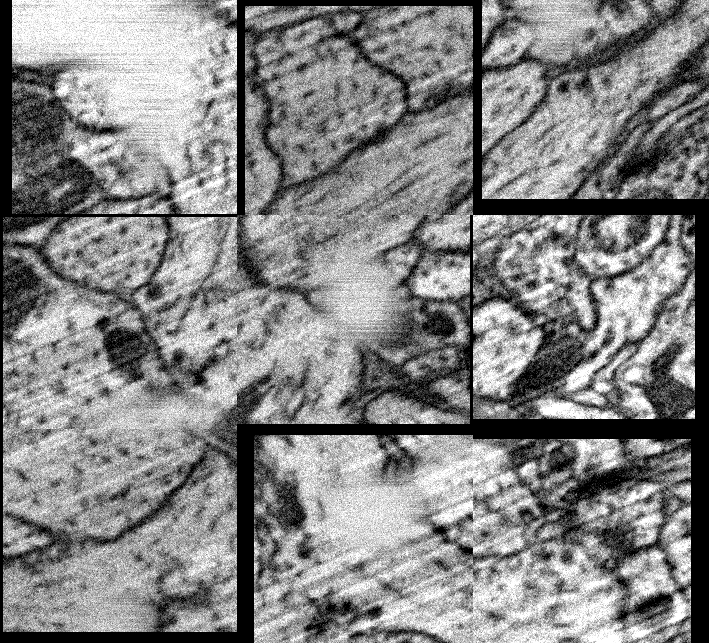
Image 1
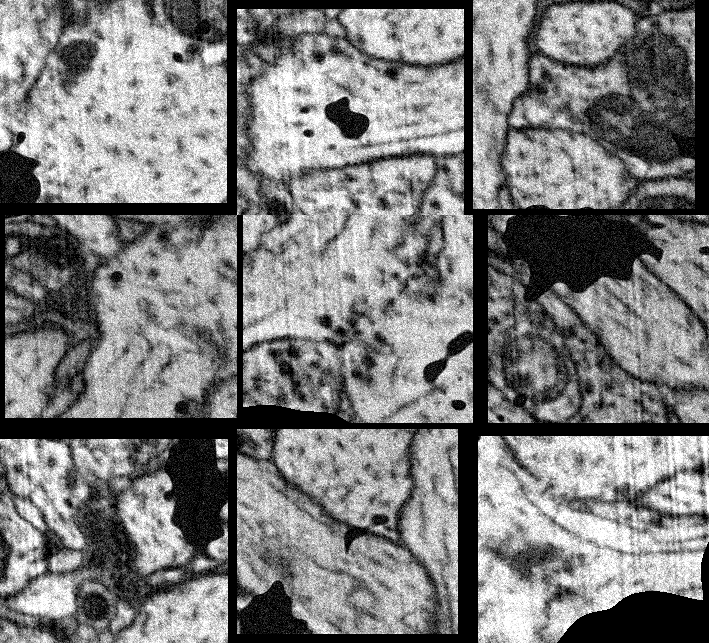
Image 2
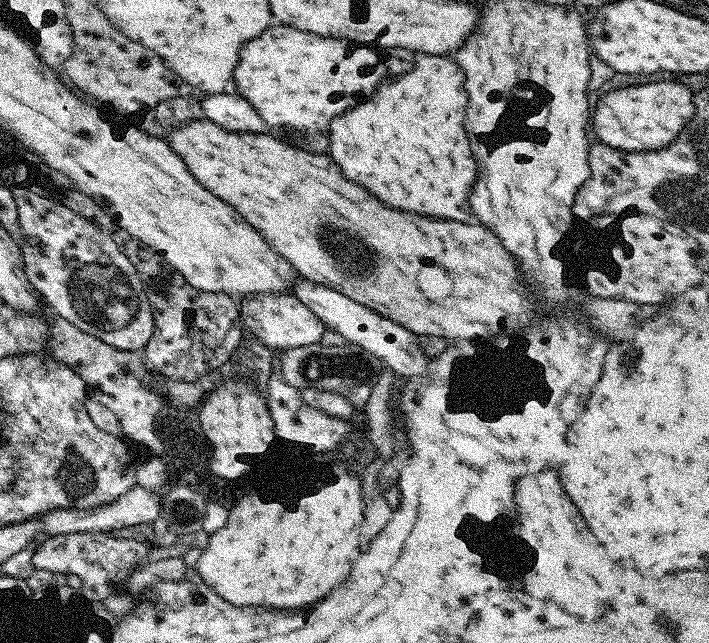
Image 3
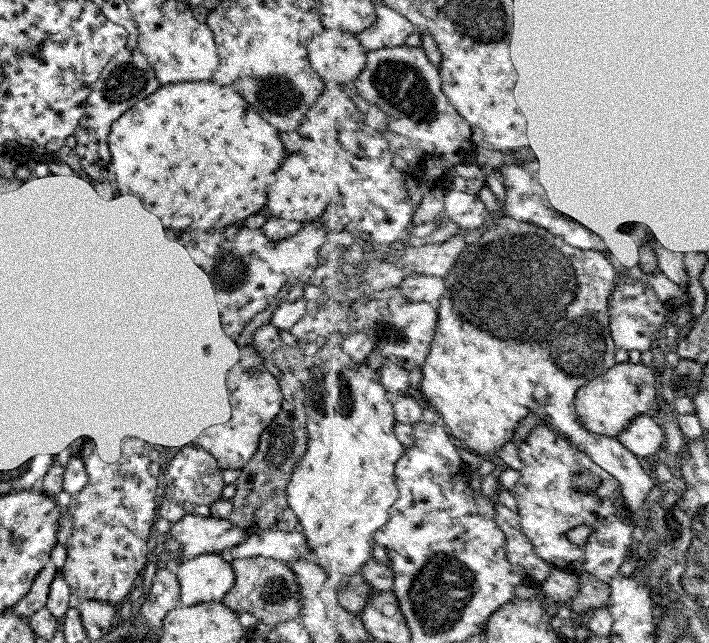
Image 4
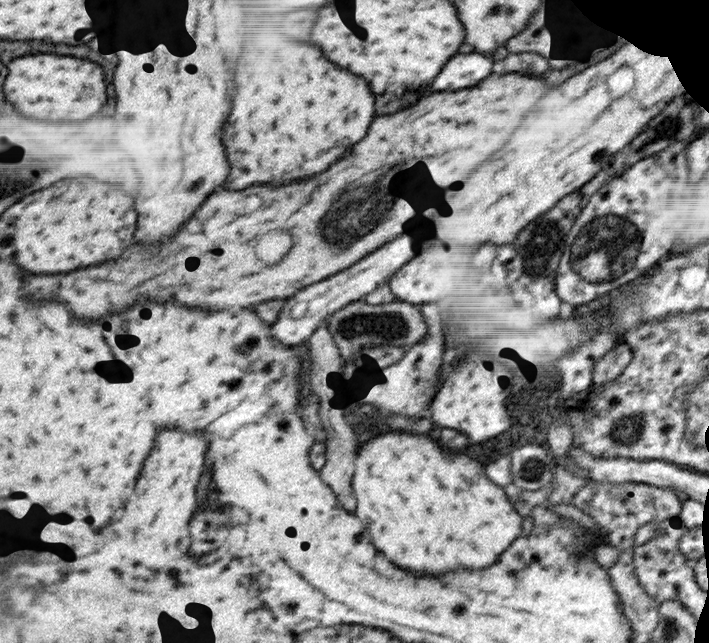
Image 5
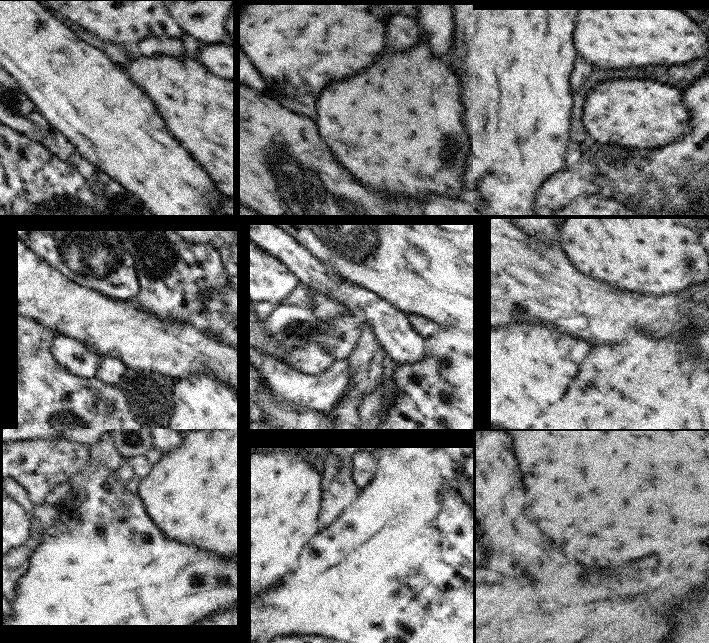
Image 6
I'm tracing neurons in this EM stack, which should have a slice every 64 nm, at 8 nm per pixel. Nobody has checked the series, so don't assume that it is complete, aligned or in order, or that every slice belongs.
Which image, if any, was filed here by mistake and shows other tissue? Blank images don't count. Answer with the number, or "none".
4

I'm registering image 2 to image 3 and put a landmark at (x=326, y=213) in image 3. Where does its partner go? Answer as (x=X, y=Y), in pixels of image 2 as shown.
(x=261, y=520)

